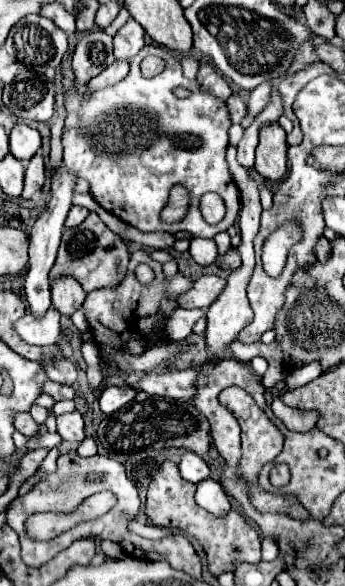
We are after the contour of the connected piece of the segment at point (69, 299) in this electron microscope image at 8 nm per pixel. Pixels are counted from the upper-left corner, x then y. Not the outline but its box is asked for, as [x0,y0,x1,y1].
[52,276,86,318]

